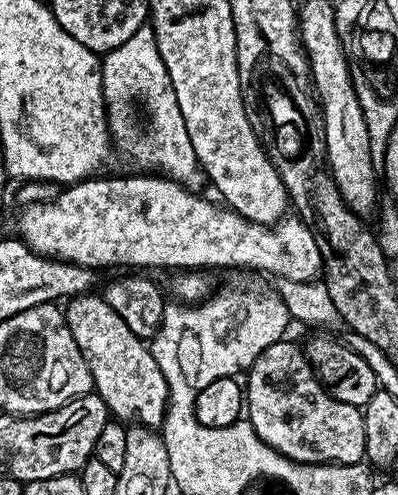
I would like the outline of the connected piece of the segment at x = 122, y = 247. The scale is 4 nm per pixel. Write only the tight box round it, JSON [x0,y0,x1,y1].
[19,175,324,281]

